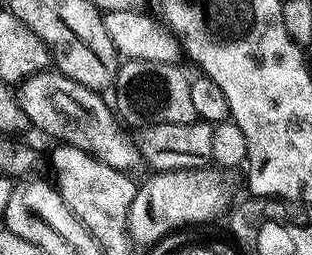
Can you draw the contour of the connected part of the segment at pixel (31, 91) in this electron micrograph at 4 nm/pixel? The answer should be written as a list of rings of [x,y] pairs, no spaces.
[[[47,70],[37,72],[22,81],[17,93],[20,106],[24,114],[28,114],[31,125],[35,129],[39,128],[44,135],[51,136],[54,142],[76,146],[90,156],[95,156],[100,162],[125,173],[129,173],[134,160],[139,159],[137,143],[133,139],[129,140],[124,133],[118,132],[115,109],[110,109],[98,97],[101,95],[97,91],[77,84],[57,70]]]

